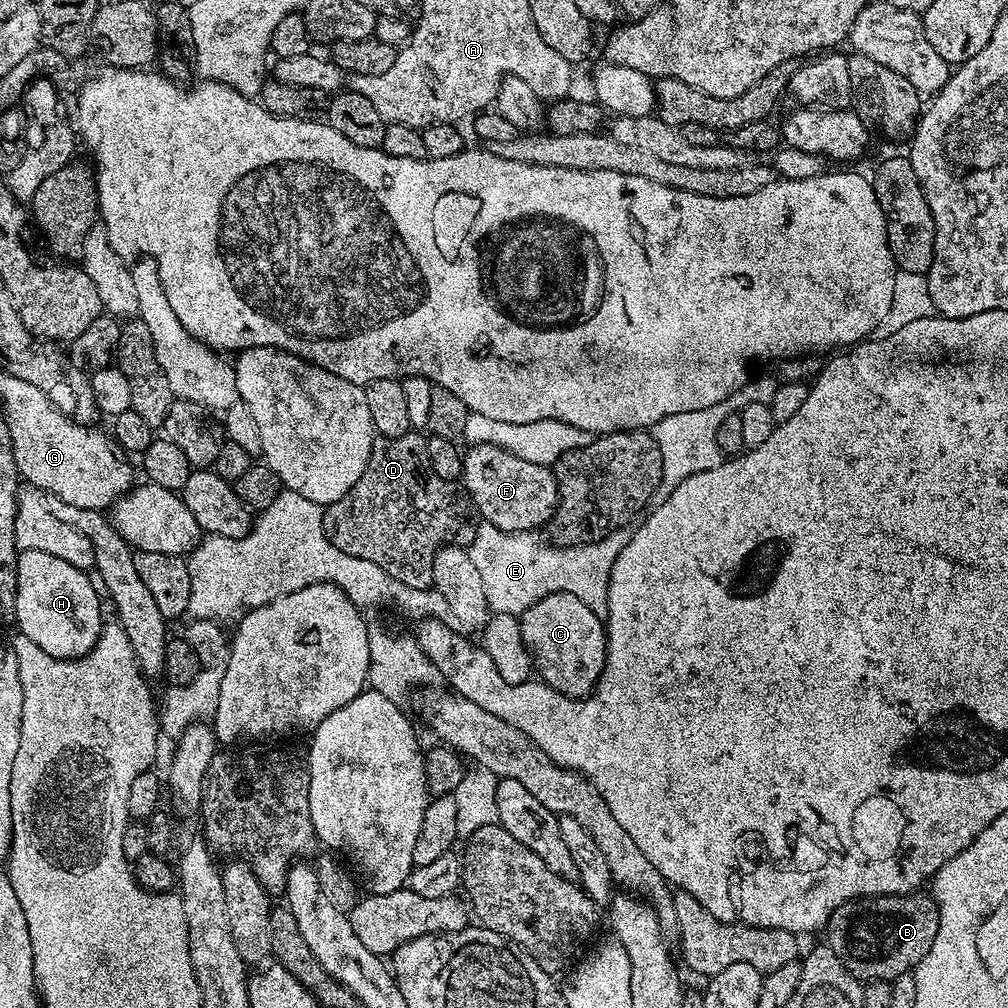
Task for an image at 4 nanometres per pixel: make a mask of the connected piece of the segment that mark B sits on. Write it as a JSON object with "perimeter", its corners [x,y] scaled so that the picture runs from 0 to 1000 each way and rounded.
{"perimeter":[[[913,883],[902,885],[900,889],[854,891],[831,899],[831,903],[823,907],[819,936],[850,972],[888,974],[902,967],[915,950],[919,950],[923,938],[927,938],[932,914],[929,894]]]}

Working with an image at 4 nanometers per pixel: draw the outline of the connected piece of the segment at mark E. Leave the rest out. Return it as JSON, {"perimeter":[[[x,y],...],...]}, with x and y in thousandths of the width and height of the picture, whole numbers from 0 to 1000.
{"perimeter":[[[473,519],[470,538],[463,541],[466,554],[478,572],[478,582],[482,585],[485,608],[506,609],[513,613],[530,597],[542,593],[542,589],[569,589],[589,609],[597,613],[603,610],[603,578],[605,565],[617,550],[621,538],[625,538],[628,525],[620,522],[610,524],[587,540],[557,542],[542,537],[532,528],[503,528],[494,526],[489,520]]]}

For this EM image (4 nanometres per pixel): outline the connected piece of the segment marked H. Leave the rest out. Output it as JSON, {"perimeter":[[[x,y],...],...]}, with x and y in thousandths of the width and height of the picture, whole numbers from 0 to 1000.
{"perimeter":[[[42,546],[21,547],[16,554],[14,619],[18,627],[56,654],[77,654],[85,650],[97,637],[101,622],[100,588],[90,574],[86,566],[62,558],[62,554],[54,554],[54,550],[45,550]]]}

